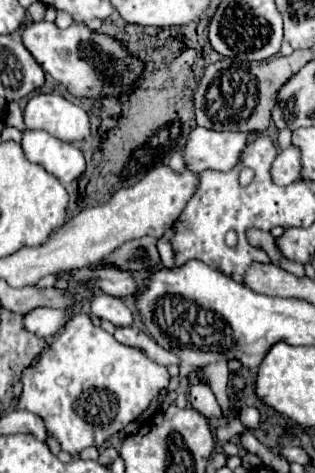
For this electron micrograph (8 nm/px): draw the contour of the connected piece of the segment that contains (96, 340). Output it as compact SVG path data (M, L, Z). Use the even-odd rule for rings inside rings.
M78 313L68 321L64 331L54 337L52 345L42 351L40 359L36 359L24 371L18 409L26 409L40 415L46 423L46 429L60 441L62 449L72 455L78 455L82 449L96 445L100 423L104 443L112 433L122 431L130 421L140 417L156 397L158 389L168 387L168 381L170 375L166 367L154 363L142 349L118 343L110 333L100 327L94 327L86 313Z

